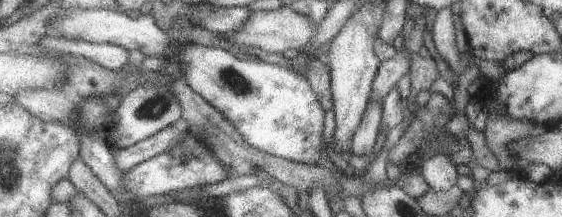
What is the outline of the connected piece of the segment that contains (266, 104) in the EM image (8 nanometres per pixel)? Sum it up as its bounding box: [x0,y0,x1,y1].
[171,42,325,164]

